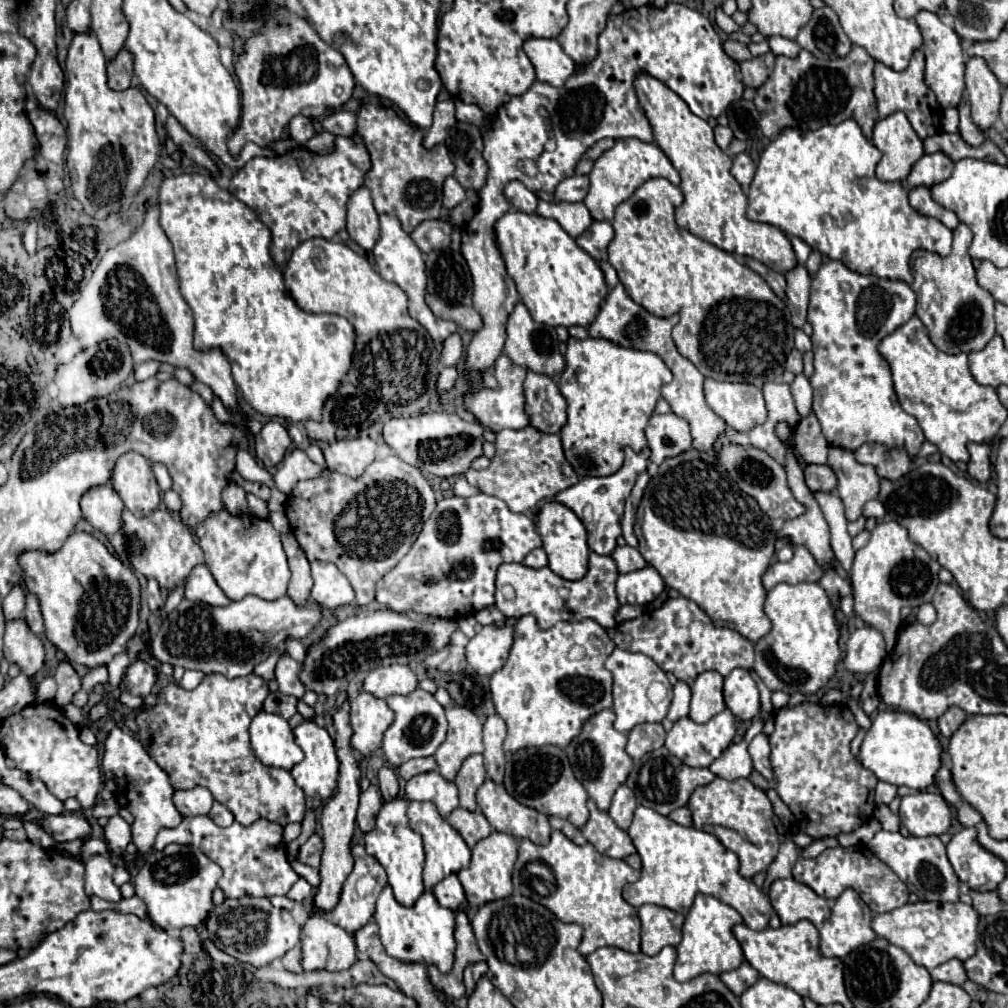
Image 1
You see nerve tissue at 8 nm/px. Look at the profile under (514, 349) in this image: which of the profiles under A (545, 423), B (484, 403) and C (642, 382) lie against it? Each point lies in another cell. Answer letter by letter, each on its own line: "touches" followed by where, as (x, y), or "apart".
A: touches (541, 373)
B: touches (514, 362)
C: touches (564, 368)

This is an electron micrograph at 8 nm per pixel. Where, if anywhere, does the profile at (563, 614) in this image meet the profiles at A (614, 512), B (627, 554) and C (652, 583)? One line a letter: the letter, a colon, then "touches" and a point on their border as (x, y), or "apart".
A: touches (600, 554)
B: touches (615, 563)
C: touches (615, 591)

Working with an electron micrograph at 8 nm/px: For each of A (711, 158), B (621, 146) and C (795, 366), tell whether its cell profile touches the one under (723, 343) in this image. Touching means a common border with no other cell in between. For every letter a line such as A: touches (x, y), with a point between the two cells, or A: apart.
A: touches (696, 234)
B: touches (640, 186)
C: touches (786, 358)

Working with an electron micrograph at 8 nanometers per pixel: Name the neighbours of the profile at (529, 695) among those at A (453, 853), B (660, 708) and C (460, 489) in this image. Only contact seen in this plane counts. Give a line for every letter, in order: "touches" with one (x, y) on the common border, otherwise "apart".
A: apart
B: touches (611, 674)
C: apart

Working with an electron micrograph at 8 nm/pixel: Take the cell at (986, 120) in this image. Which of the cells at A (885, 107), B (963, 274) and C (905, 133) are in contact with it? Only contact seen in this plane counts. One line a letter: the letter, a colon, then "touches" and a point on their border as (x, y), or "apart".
A: apart
B: apart
C: apart

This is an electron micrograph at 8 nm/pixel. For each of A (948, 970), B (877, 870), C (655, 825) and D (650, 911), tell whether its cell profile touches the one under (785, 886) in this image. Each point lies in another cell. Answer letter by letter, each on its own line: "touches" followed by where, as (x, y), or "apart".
A: apart
B: touches (811, 888)
C: touches (770, 903)
D: apart

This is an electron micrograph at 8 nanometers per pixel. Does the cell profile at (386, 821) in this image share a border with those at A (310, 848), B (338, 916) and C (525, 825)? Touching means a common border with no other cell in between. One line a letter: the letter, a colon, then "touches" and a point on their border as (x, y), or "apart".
A: apart
B: touches (377, 860)
C: apart

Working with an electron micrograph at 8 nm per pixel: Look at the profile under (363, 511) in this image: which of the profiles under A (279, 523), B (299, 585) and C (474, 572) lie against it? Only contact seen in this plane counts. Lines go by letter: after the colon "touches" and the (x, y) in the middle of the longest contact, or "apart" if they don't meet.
A: touches (288, 521)
B: touches (300, 546)
C: touches (407, 551)

